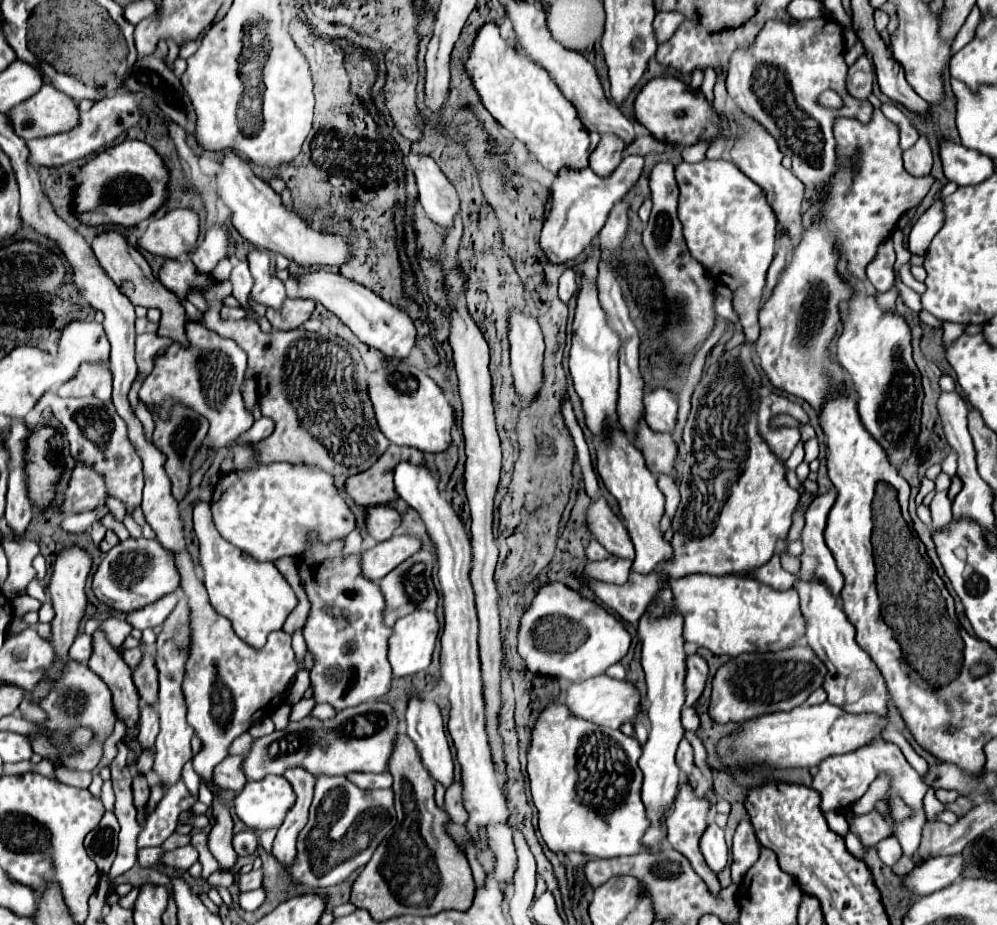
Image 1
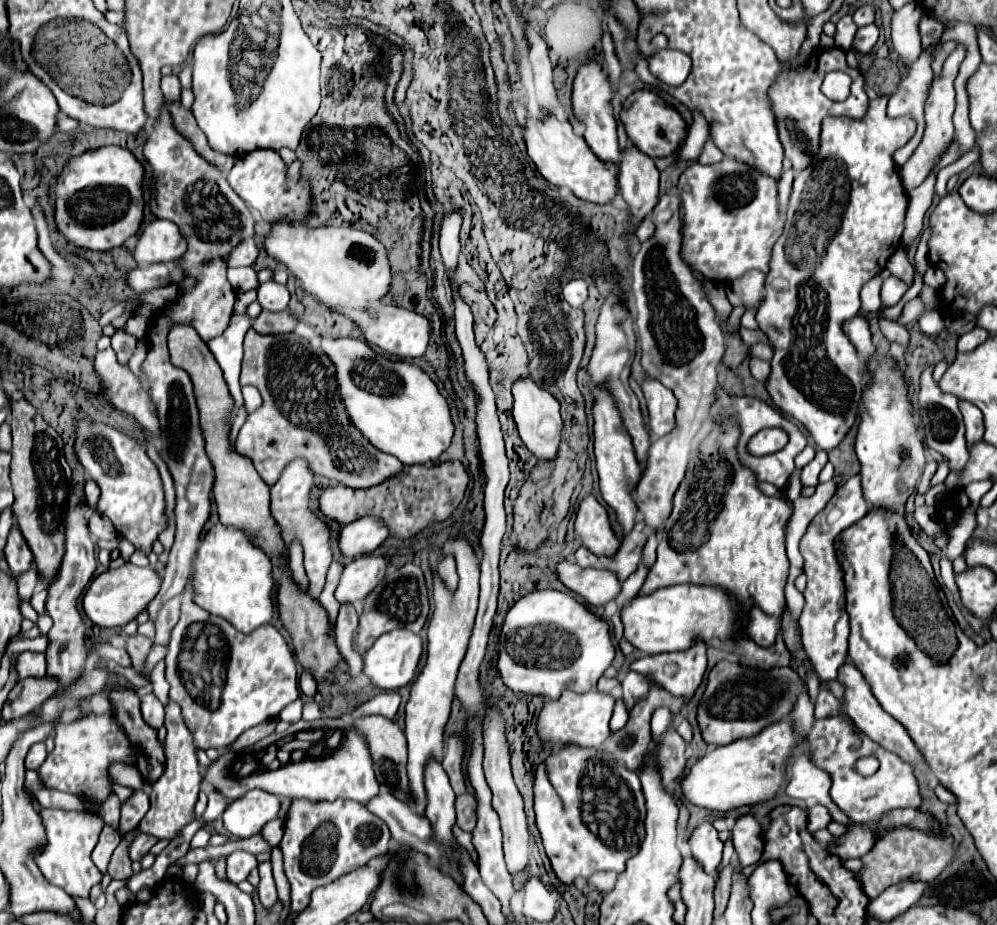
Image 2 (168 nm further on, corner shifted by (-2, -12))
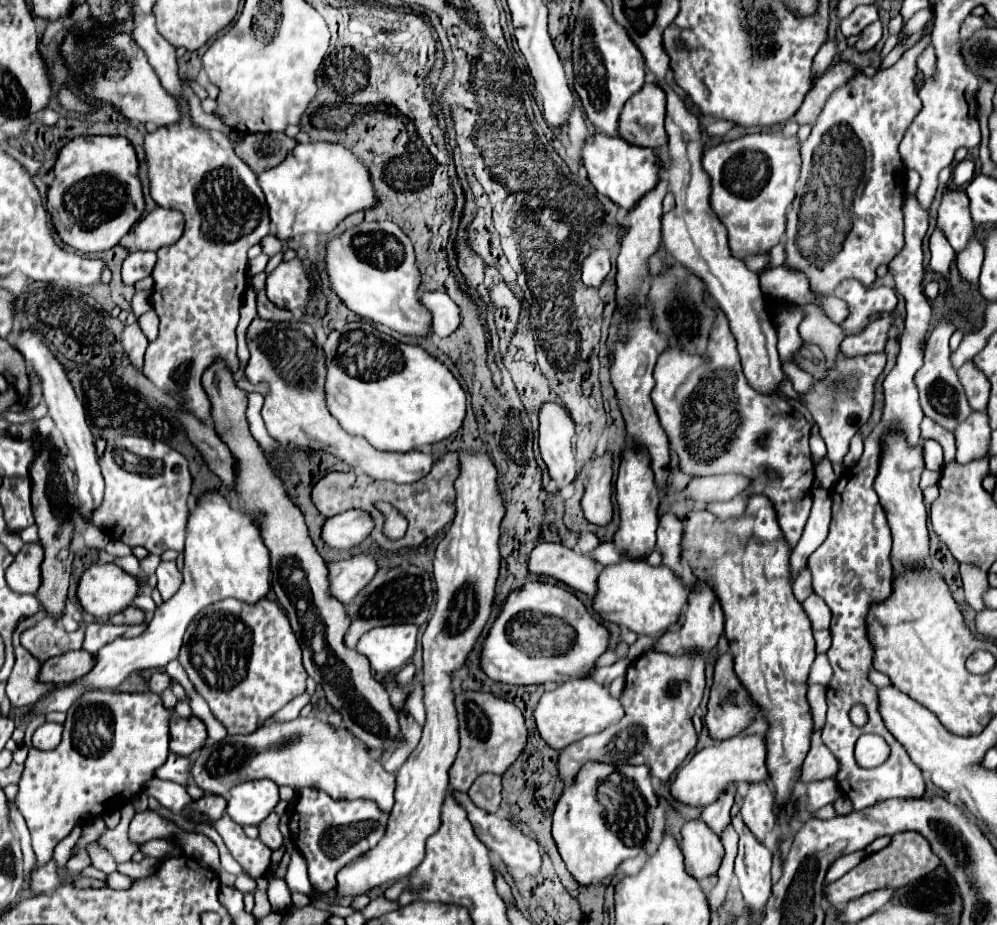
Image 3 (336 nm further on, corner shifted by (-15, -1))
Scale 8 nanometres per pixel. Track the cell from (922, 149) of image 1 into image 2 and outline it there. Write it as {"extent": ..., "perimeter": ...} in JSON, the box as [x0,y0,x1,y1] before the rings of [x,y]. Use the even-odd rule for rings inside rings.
{"extent":[901,42,967,190],"perimeter":[[[957,42],[955,50],[947,56],[947,60],[943,62],[943,70],[939,74],[935,74],[935,80],[929,86],[929,96],[925,100],[925,134],[923,140],[919,144],[919,148],[913,152],[913,156],[903,164],[903,174],[901,174],[901,182],[907,190],[917,188],[919,184],[923,184],[923,180],[927,178],[927,174],[933,170],[933,166],[937,164],[937,160],[943,156],[945,148],[949,146],[949,142],[953,142],[955,130],[953,130],[953,112],[955,112],[955,88],[953,82],[957,78],[959,72],[959,64],[965,58],[967,46]]]}

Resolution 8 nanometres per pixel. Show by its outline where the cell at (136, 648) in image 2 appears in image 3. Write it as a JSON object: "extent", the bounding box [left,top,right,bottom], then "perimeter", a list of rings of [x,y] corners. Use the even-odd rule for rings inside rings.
{"extent":[110,605,144,625],"perimeter":[[[130,605],[128,609],[124,609],[124,611],[116,613],[114,617],[110,617],[110,623],[116,623],[116,625],[124,625],[124,623],[132,625],[132,623],[142,623],[142,621],[144,621],[144,611],[140,611],[134,605]]]}

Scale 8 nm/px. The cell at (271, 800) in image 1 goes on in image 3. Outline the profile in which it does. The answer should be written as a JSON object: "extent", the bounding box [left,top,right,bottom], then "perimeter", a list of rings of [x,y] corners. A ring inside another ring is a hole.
{"extent":[226,781,278,825],"perimeter":[[[248,781],[230,789],[226,813],[240,825],[258,825],[274,811],[278,801],[278,785],[274,781]]]}

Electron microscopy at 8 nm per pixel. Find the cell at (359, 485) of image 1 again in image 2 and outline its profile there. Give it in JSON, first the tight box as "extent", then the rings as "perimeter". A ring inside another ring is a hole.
{"extent":[319,460,469,538],"perimeter":[[[457,460],[443,462],[433,468],[415,464],[415,466],[405,466],[399,474],[371,488],[355,490],[343,484],[327,488],[319,498],[319,508],[327,518],[337,520],[339,524],[349,524],[351,520],[363,516],[377,516],[391,528],[393,536],[409,538],[417,534],[421,528],[425,528],[431,520],[449,518],[451,512],[457,508],[457,504],[463,500],[467,484],[469,484],[469,474],[465,472],[463,464]]]}

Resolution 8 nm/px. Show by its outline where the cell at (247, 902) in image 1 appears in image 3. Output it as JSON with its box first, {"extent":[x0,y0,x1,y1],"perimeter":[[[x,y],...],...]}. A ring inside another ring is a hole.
{"extent":[290,789,388,893],"perimeter":[[[300,789],[290,815],[290,839],[308,863],[314,889],[328,893],[336,887],[338,871],[358,855],[370,851],[382,837],[388,815],[372,801],[334,801],[322,789]]]}

